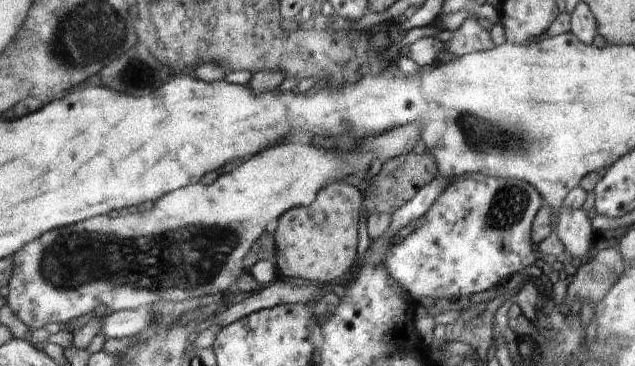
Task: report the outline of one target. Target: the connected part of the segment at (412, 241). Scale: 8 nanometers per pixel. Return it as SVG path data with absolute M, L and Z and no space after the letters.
M485 177L475 182L473 178L458 178L451 181L440 198L425 214L427 222L416 228L400 244L390 244L382 258L382 266L409 294L411 299L446 298L455 300L499 287L512 274L535 264L531 246L532 222L545 204L544 197L532 184L523 180Z

